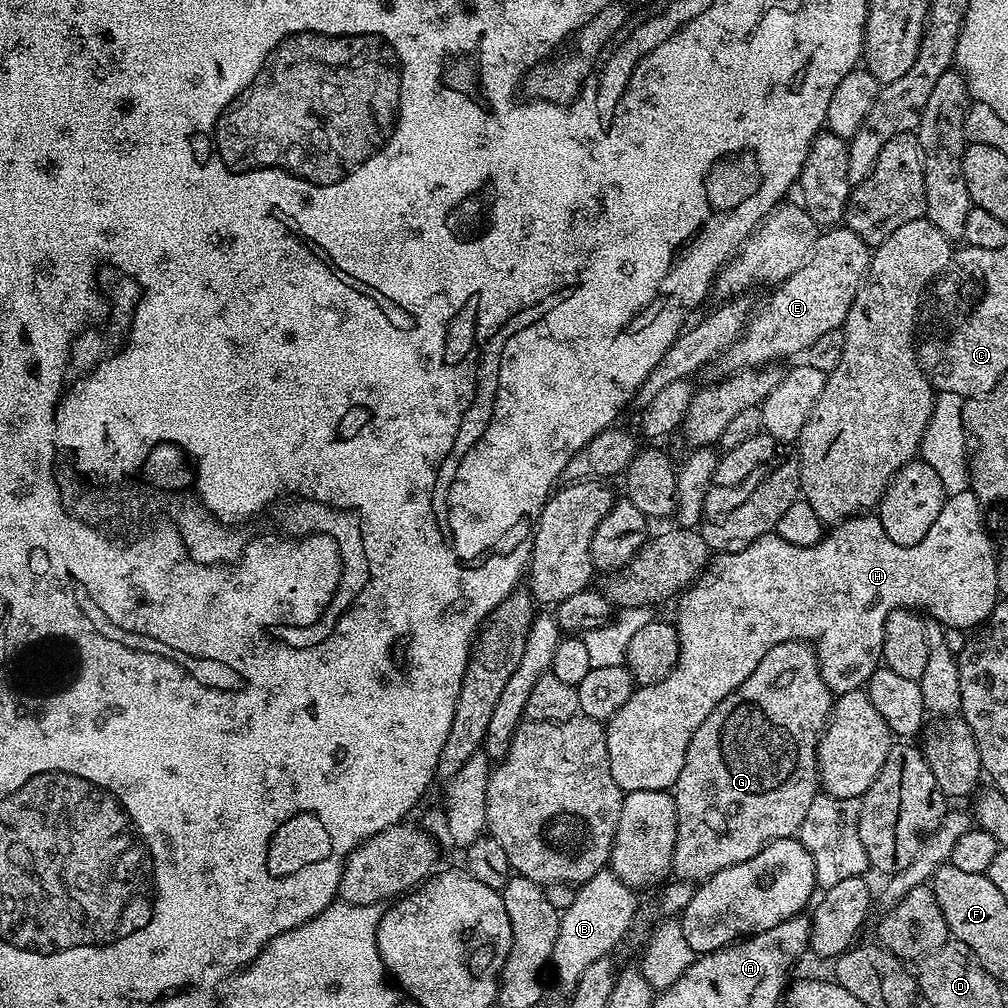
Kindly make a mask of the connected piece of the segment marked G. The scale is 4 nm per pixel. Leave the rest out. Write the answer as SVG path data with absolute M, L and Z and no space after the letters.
M791 640L766 650L762 662L758 662L758 666L754 666L754 674L750 674L750 678L746 678L746 682L742 682L742 686L738 686L729 696L722 698L722 702L718 702L718 706L714 706L714 710L708 715L706 722L702 722L702 726L698 726L698 730L694 730L694 738L690 738L684 765L674 785L676 841L674 842L672 872L675 879L693 882L709 880L711 876L718 874L718 870L726 870L726 866L738 866L738 862L746 862L746 858L754 858L754 854L758 854L758 850L762 850L770 842L787 840L797 835L802 826L802 820L806 816L806 810L810 809L810 804L818 795L816 747L820 741L820 735L824 733L824 727L828 724L828 718L832 715L833 703L834 693L826 686L826 682L822 682L815 647L802 640Z

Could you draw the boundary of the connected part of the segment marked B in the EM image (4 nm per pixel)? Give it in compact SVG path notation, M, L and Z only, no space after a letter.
M605 870L594 874L594 878L576 888L576 897L570 906L560 913L558 938L552 951L551 971L556 971L556 980L560 984L575 986L578 978L598 958L615 953L615 948L625 943L626 937L636 923L637 893L622 878Z

